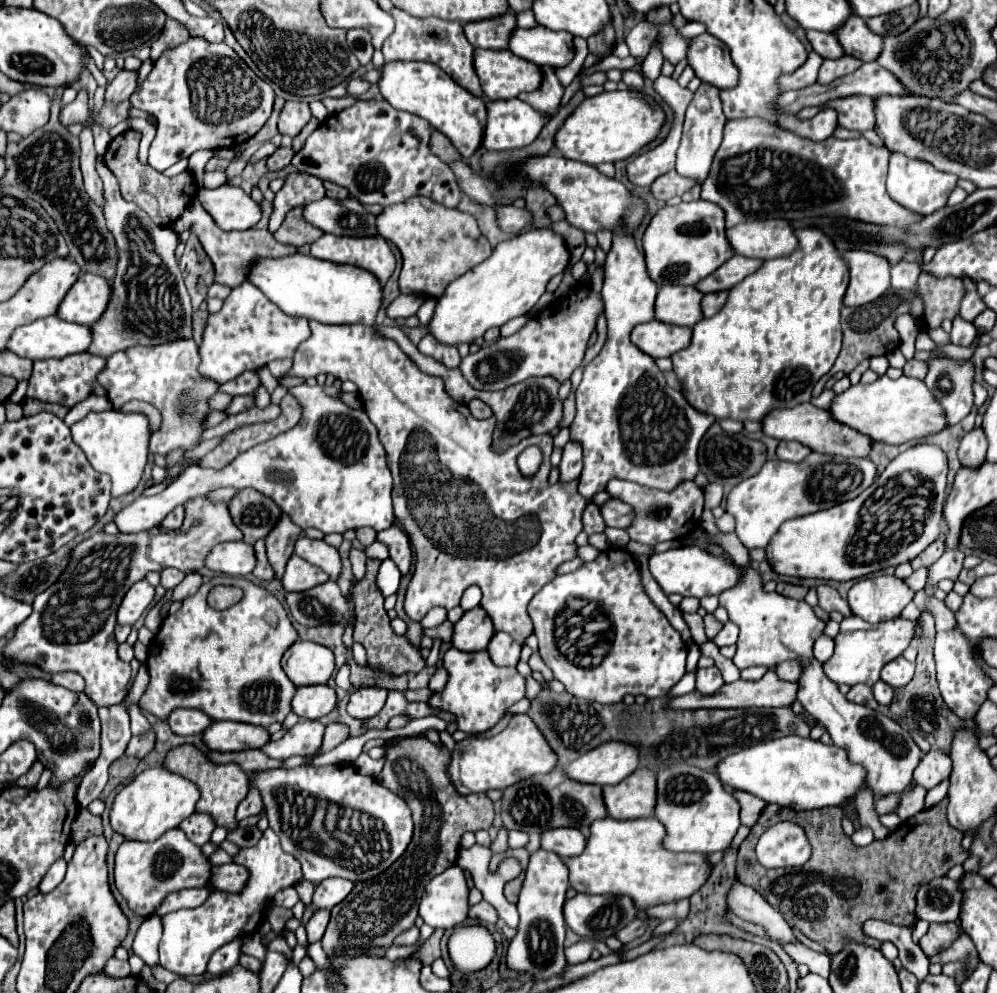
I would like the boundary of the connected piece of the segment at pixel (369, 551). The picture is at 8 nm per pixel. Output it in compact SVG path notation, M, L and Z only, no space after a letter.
M373 542L371 546L365 548L365 554L369 558L379 558L379 560L385 560L389 558L389 548L383 544L383 542Z

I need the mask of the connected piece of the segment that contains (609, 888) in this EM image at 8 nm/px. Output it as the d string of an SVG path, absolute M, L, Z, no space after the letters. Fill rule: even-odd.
M655 816L637 818L637 820L615 820L615 818L601 818L595 820L589 826L591 834L587 838L587 846L579 856L567 858L569 868L569 884L575 892L587 892L587 894L617 894L617 896L631 896L639 910L645 910L655 904L663 902L675 902L681 898L689 898L693 892L697 892L705 880L711 866L707 866L707 856L695 856L695 854L675 854L663 850L659 840L663 840L663 824L655 820Z

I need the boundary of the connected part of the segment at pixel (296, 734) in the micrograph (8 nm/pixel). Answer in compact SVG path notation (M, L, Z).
M299 720L285 736L277 742L263 746L263 752L277 760L287 760L289 756L311 756L321 748L325 724L319 720Z

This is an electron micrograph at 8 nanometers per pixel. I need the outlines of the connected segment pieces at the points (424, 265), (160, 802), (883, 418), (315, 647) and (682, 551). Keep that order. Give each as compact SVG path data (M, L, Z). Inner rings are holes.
M413 196L407 204L383 208L377 216L379 234L397 244L403 254L403 270L399 274L401 294L421 294L425 298L439 298L449 282L465 274L491 254L489 240L481 234L477 220L455 208L443 208L425 196Z
M163 766L149 768L135 776L129 784L125 784L121 792L117 792L109 812L111 828L125 840L153 842L163 832L177 828L187 816L191 816L195 812L197 800L199 790L189 780L183 780L183 776L175 776Z
M881 376L871 384L859 382L837 394L829 406L829 412L835 422L869 436L873 442L883 444L903 444L927 434L937 434L947 428L947 420L943 420L943 408L939 408L939 404L931 400L927 386L921 380L907 376L901 376L897 380Z
M295 642L283 656L281 666L295 686L327 684L333 674L333 652L317 642Z
M683 546L683 548L673 548L667 552L653 554L649 558L649 572L659 582L665 594L677 592L681 596L693 596L699 600L703 596L719 596L721 592L733 588L739 582L739 568L735 568L733 560L729 562L697 546Z

